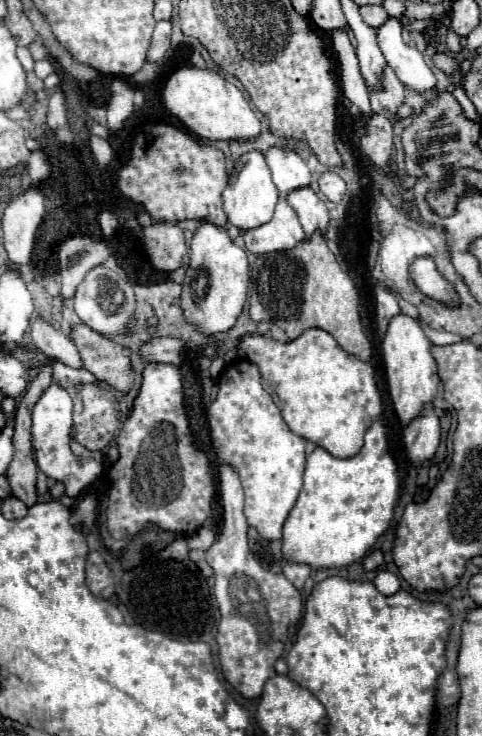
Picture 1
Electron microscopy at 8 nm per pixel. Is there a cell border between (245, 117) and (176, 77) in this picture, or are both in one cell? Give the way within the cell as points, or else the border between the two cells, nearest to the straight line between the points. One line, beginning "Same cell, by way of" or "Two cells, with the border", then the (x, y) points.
Same cell, by way of (232, 112), (196, 89)

